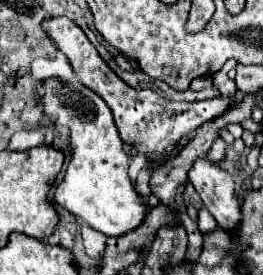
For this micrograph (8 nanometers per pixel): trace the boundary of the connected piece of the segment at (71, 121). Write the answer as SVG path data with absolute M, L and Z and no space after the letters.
M45 80L43 88L45 96L41 108L47 116L57 116L57 124L71 128L71 144L75 146L67 174L55 190L55 202L105 236L123 236L135 230L145 220L149 208L127 174L129 152L123 148L109 106L83 84Z

